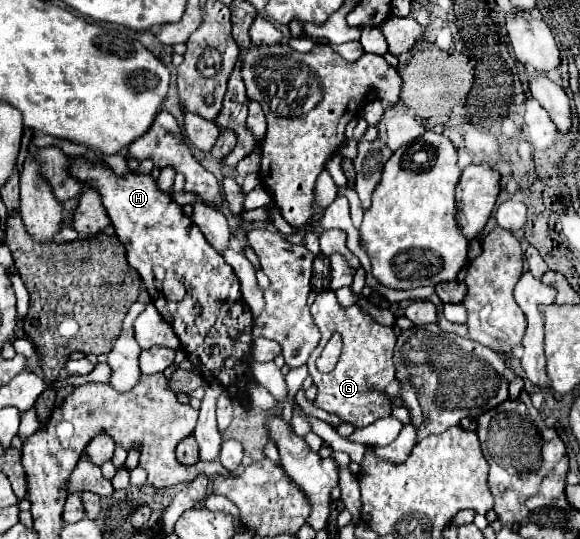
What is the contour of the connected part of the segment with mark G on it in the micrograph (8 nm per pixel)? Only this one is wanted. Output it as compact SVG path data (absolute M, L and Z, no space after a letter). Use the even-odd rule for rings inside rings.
M325 291L317 295L315 303L311 305L311 315L323 335L307 361L309 375L319 387L315 405L329 413L339 415L343 421L355 427L367 427L381 417L389 417L391 401L385 397L385 387L395 379L395 367L393 367L393 347L397 339L395 329L375 323L357 305L343 309L337 303L337 297L333 291ZM333 333L341 333L343 337L341 359L331 373L319 373L315 367L315 359L321 355L325 343L331 339Z

